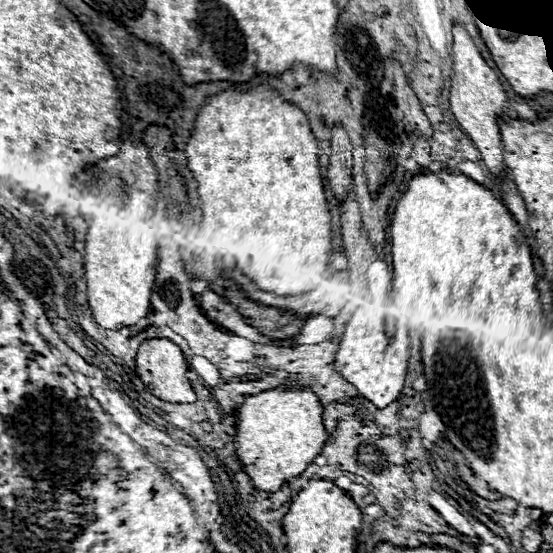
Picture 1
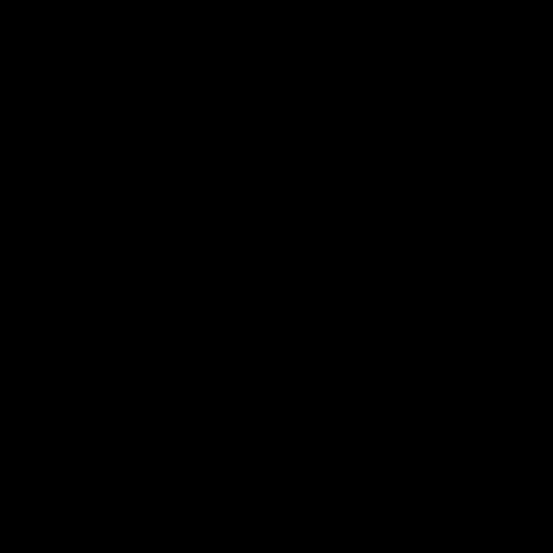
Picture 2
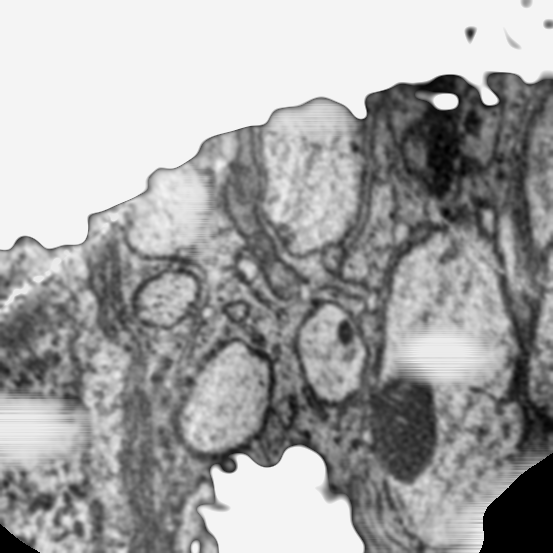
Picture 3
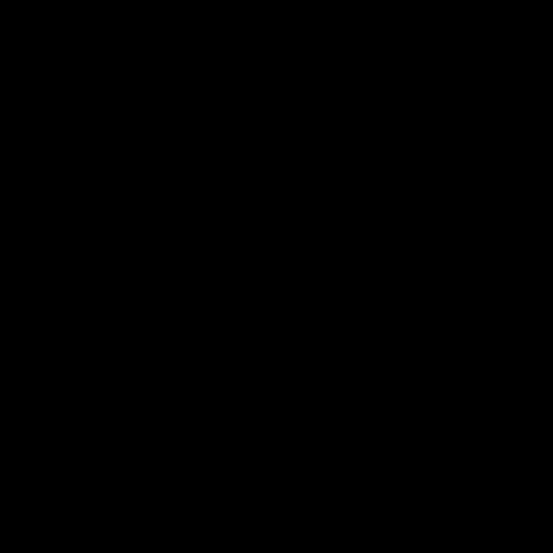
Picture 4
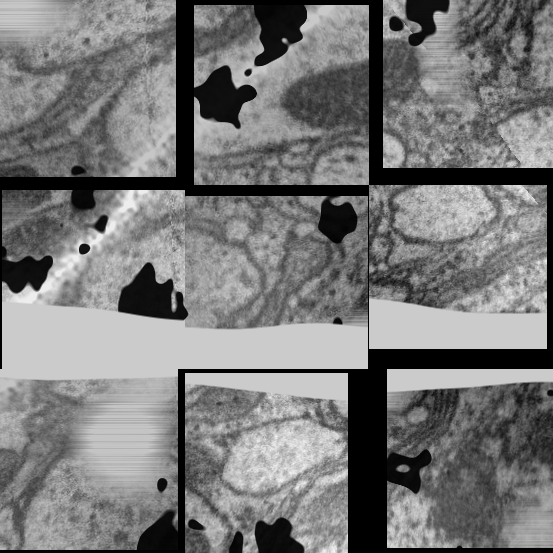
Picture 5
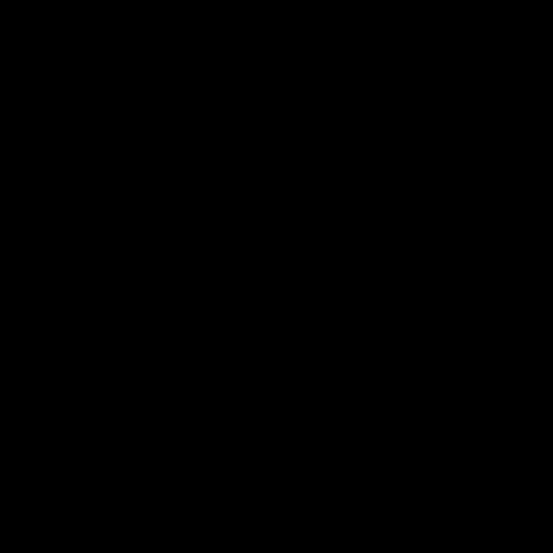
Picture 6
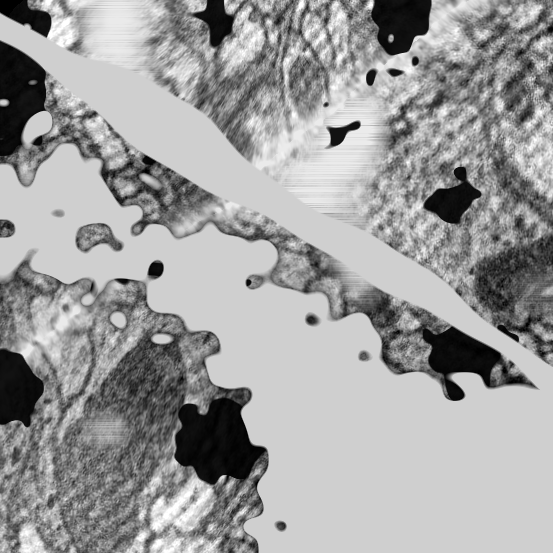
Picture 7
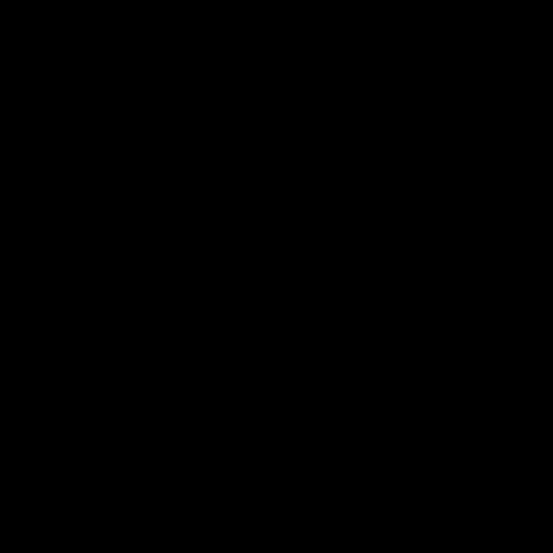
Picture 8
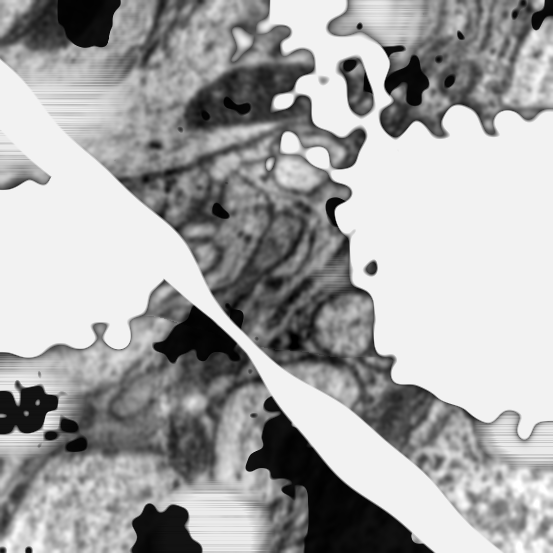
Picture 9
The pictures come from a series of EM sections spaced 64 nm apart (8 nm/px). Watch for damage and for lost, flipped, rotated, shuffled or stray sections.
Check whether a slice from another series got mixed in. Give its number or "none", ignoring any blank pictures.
7

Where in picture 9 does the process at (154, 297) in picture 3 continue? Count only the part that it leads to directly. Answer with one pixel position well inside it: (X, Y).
(347, 323)

